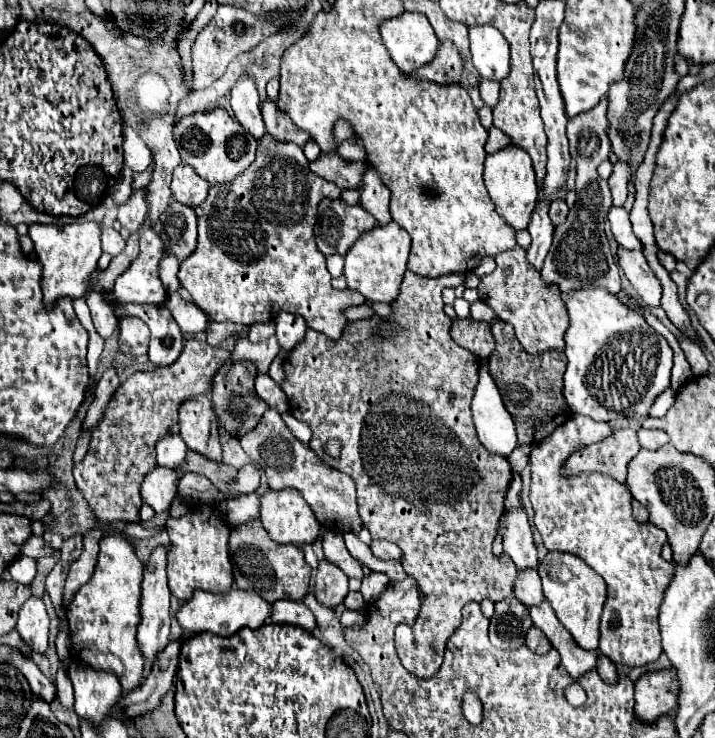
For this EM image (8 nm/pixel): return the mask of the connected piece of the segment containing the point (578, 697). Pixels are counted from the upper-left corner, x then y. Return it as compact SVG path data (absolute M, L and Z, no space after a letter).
M580 685L568 686L564 694L567 701L575 707L583 705L587 700L587 695Z

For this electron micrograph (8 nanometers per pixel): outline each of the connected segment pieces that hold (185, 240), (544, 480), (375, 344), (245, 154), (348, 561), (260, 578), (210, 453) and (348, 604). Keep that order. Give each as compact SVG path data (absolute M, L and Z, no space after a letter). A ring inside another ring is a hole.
M170 201L166 213L162 215L162 243L178 257L178 261L188 259L196 249L196 215L192 207L178 201Z
M572 415L566 423L556 427L548 439L534 445L530 453L530 501L534 507L534 525L540 531L546 549L580 555L580 559L606 581L598 651L614 663L642 667L662 655L658 601L662 601L674 573L672 563L662 561L660 555L662 547L668 543L668 535L652 523L638 525L634 521L630 507L632 495L624 483L614 481L604 473L560 473L574 451L608 439L610 435L612 427L608 423Z
M406 271L402 287L400 287L400 295L390 305L392 307L390 317L374 315L370 319L360 319L360 321L348 323L348 327L344 329L344 335L340 339L328 339L324 333L308 329L306 337L290 351L290 355L284 361L286 381L282 383L282 389L288 395L290 413L298 421L304 421L314 433L314 437L310 441L310 447L316 451L316 455L326 465L330 465L330 467L334 467L334 469L338 469L338 471L342 471L342 473L346 473L354 479L356 493L358 493L358 511L360 511L364 527L372 533L372 539L384 539L384 541L396 543L404 551L404 561L402 561L404 571L408 571L408 575L412 575L418 581L420 589L426 593L426 601L422 603L422 609L420 609L420 613L414 621L414 627L398 627L396 629L398 657L400 657L402 665L412 675L416 675L420 679L432 679L432 675L440 669L440 663L442 663L442 657L444 657L444 649L446 649L448 639L434 639L434 635L436 637L450 637L460 625L460 611L466 603L472 603L472 601L480 603L482 599L490 599L490 601L496 603L500 599L514 597L512 595L512 583L516 581L516 575L518 575L518 569L512 563L512 559L508 559L508 555L502 553L500 557L496 557L492 553L492 541L494 541L494 535L496 535L498 519L504 513L504 497L506 497L506 491L508 491L508 485L510 485L510 479L512 479L512 467L510 467L510 463L504 455L492 455L478 441L478 435L476 435L476 429L474 429L474 423L472 423L472 417L470 417L470 401L472 401L472 395L474 395L476 381L478 381L480 365L478 365L476 355L472 355L468 349L462 349L460 345L454 343L454 339L450 337L452 319L446 317L446 313L442 311L442 307L444 307L442 297L440 297L442 289L444 287L456 287L462 281L464 281L464 275L444 275L444 277L432 279L432 277L422 277L422 275L416 275L412 271ZM332 439L342 443L338 459L330 457L324 451L324 445Z
M214 109L184 117L180 123L174 125L174 139L182 163L190 165L196 171L196 175L200 175L210 185L230 183L236 175L248 169L256 153L256 143L246 135L246 131L238 125L236 119L228 117L224 109Z
M326 533L322 539L322 549L324 549L324 557L338 565L348 577L362 577L362 565L348 553L344 539L340 533Z
M260 521L240 525L230 533L230 561L234 565L234 581L238 589L256 593L264 601L276 599L302 601L310 587L310 565L304 561L304 553L296 545L280 545L270 539Z
M208 395L198 399L186 399L178 411L178 427L184 443L214 461L222 459L222 447L218 439L218 421L212 411Z
M350 591L344 600L344 605L348 610L360 610L365 606L363 596L360 591Z

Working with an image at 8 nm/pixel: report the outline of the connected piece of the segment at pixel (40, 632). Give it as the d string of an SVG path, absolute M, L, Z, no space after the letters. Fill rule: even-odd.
M30 597L22 605L16 631L32 653L44 653L48 649L48 613L42 599Z

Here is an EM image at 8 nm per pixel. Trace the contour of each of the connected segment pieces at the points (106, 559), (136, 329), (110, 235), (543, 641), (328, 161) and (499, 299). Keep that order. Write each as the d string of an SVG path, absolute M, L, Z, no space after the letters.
M110 533L100 539L100 553L94 575L76 591L74 599L66 607L66 619L74 641L74 661L90 665L98 671L116 673L124 693L136 689L144 673L144 657L136 643L142 573L144 565L136 557L134 547L120 533Z
M136 317L120 319L120 349L130 355L146 355L148 353L148 325L144 325Z
M108 227L102 231L102 251L110 253L110 255L118 255L124 251L124 239L116 229Z
M534 625L530 627L530 631L526 635L526 647L530 651L534 651L534 653L540 653L540 655L544 655L544 653L548 653L552 649L548 637L538 627L534 627Z
M338 153L320 155L316 161L310 163L310 171L324 177L326 181L336 183L340 189L354 189L360 183L360 177L366 169L364 161L346 161Z
M514 247L496 257L496 269L490 275L480 277L478 285L480 301L488 303L500 319L514 327L514 333L522 347L530 355L540 355L540 351L562 351L564 331L568 329L568 311L564 307L562 293L552 285L544 285L540 271L528 263L526 249Z

